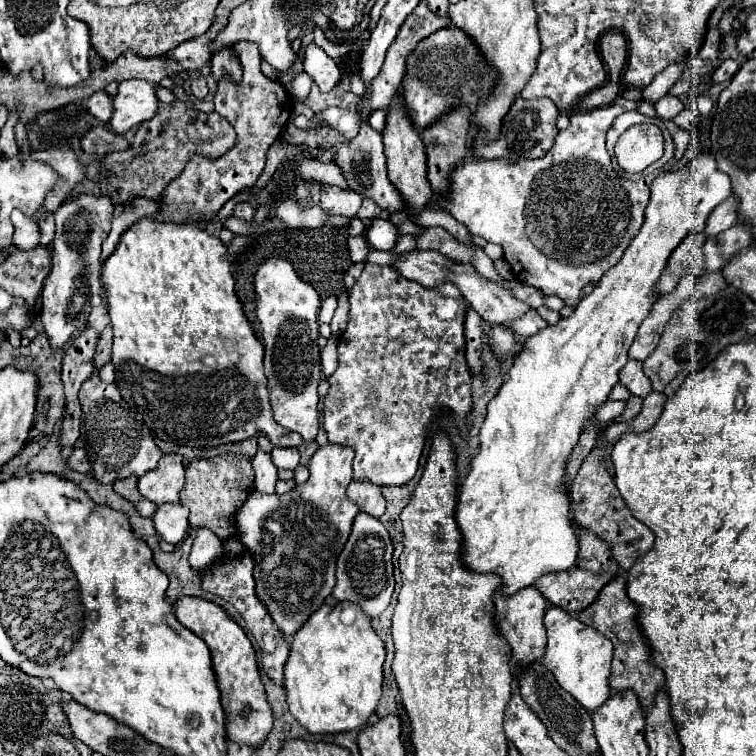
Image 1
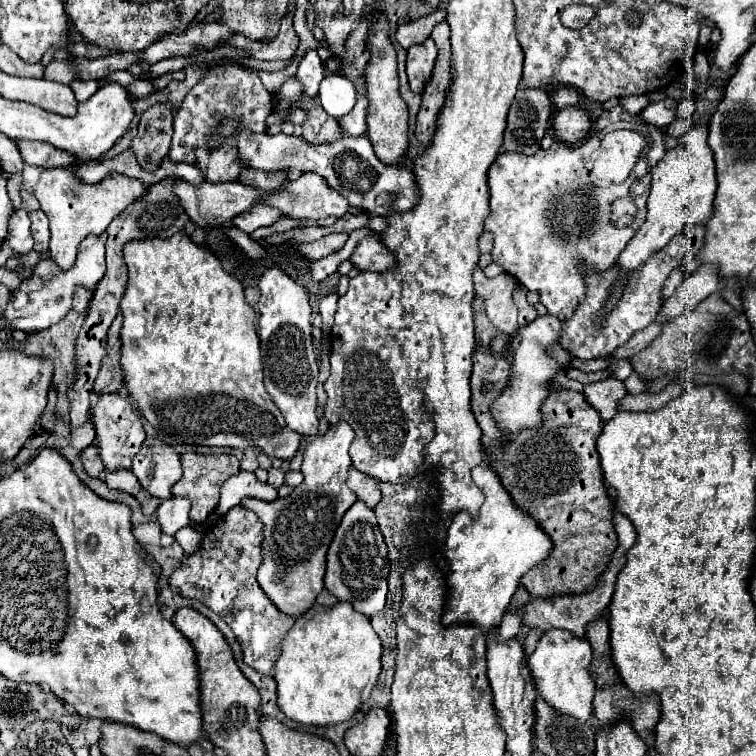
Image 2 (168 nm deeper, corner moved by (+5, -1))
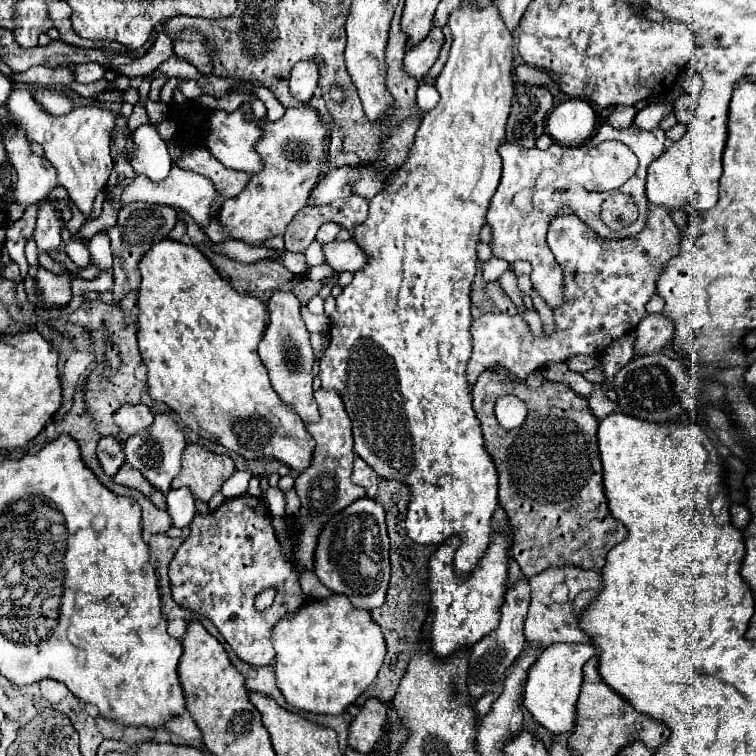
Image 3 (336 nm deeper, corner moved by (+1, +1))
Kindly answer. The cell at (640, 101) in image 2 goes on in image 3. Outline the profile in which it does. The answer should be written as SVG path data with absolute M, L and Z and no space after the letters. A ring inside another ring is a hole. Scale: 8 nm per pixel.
M615 106L615 110L609 116L609 124L617 128L629 128L633 124L635 114L637 114L635 106Z

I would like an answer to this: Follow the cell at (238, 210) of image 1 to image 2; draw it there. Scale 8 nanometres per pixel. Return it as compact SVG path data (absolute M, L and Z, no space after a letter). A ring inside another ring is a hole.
M257 202L253 204L253 208L241 212L241 216L233 216L231 222L245 234L251 234L261 226L273 226L279 218L283 218L283 212L279 208Z

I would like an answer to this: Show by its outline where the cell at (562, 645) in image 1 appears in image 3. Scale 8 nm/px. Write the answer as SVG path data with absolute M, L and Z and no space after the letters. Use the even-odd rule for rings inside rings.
M551 644L543 648L535 664L529 668L525 682L525 706L533 718L553 734L571 732L577 722L577 700L583 682L583 666L595 656L593 644Z

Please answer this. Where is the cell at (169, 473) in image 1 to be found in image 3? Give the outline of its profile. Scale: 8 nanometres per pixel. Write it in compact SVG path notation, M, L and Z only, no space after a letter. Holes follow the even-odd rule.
M157 414L155 422L143 430L141 434L135 434L125 442L125 456L127 462L133 464L155 488L159 488L163 494L171 490L171 480L181 472L181 454L185 450L185 434L177 426L177 422L171 416Z

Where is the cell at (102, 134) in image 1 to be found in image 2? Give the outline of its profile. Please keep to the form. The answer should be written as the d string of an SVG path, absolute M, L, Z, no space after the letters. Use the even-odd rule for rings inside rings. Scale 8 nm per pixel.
M15 140L21 158L31 166L41 168L67 168L71 164L71 156L67 152L61 152L45 142L33 142L33 140Z

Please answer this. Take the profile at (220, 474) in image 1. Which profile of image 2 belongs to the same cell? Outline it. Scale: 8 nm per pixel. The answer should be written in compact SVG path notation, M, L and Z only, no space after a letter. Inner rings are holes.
M187 452L181 456L181 466L183 466L183 476L181 480L173 486L173 496L183 496L191 500L191 512L189 518L193 522L203 522L217 506L219 502L219 488L225 482L225 478L233 476L239 472L239 460L233 454L219 454L219 456L203 456L197 452Z

